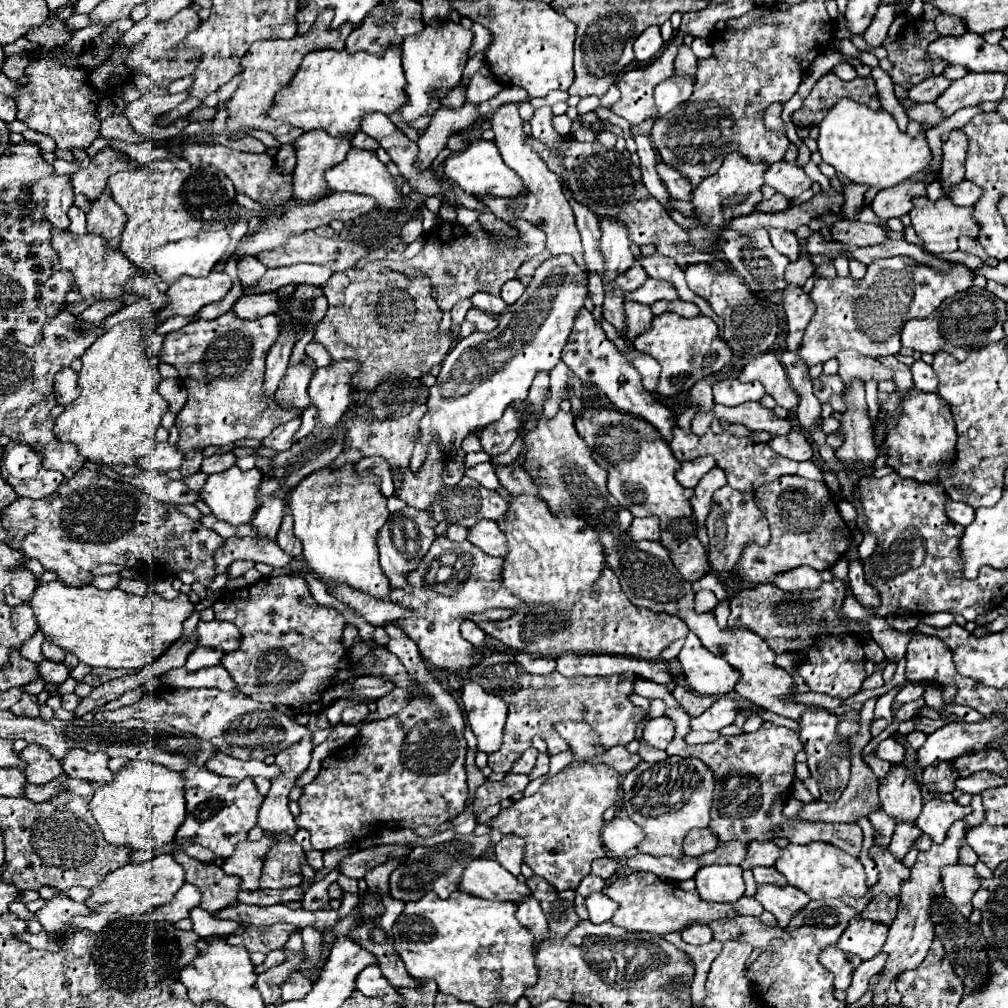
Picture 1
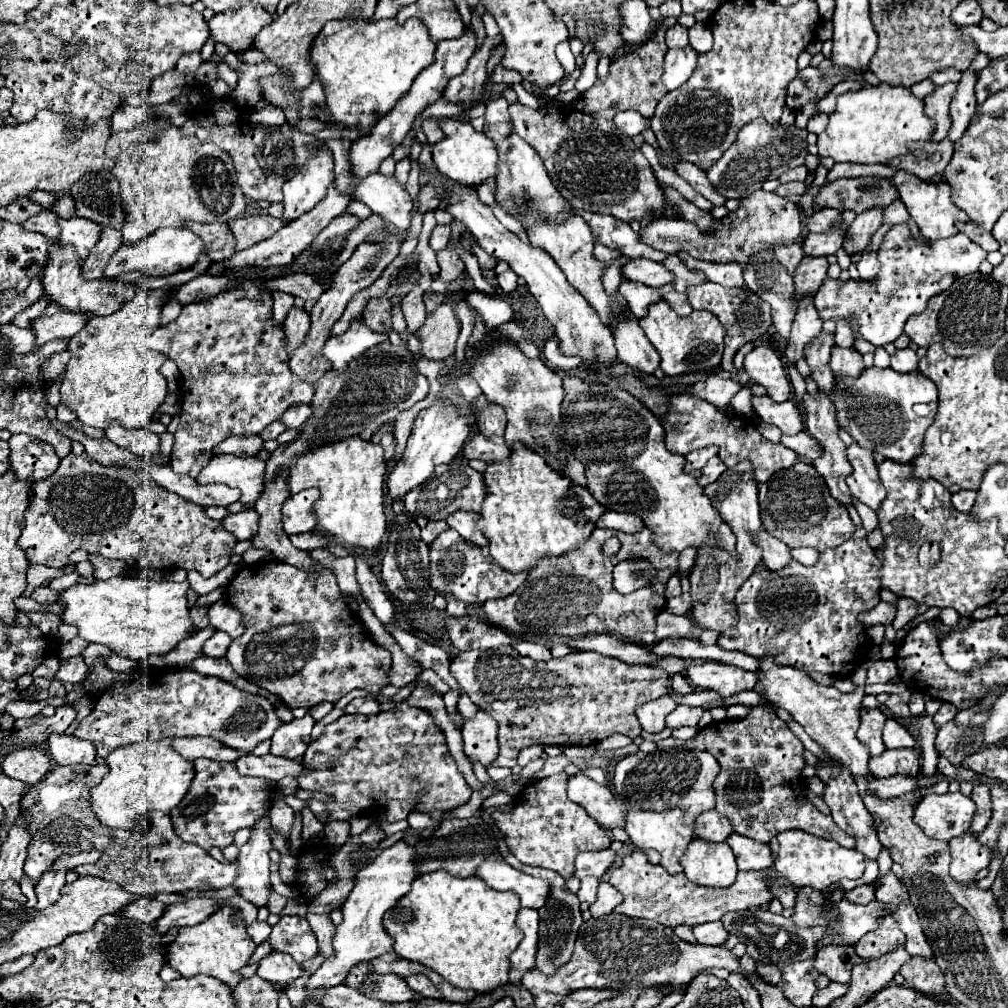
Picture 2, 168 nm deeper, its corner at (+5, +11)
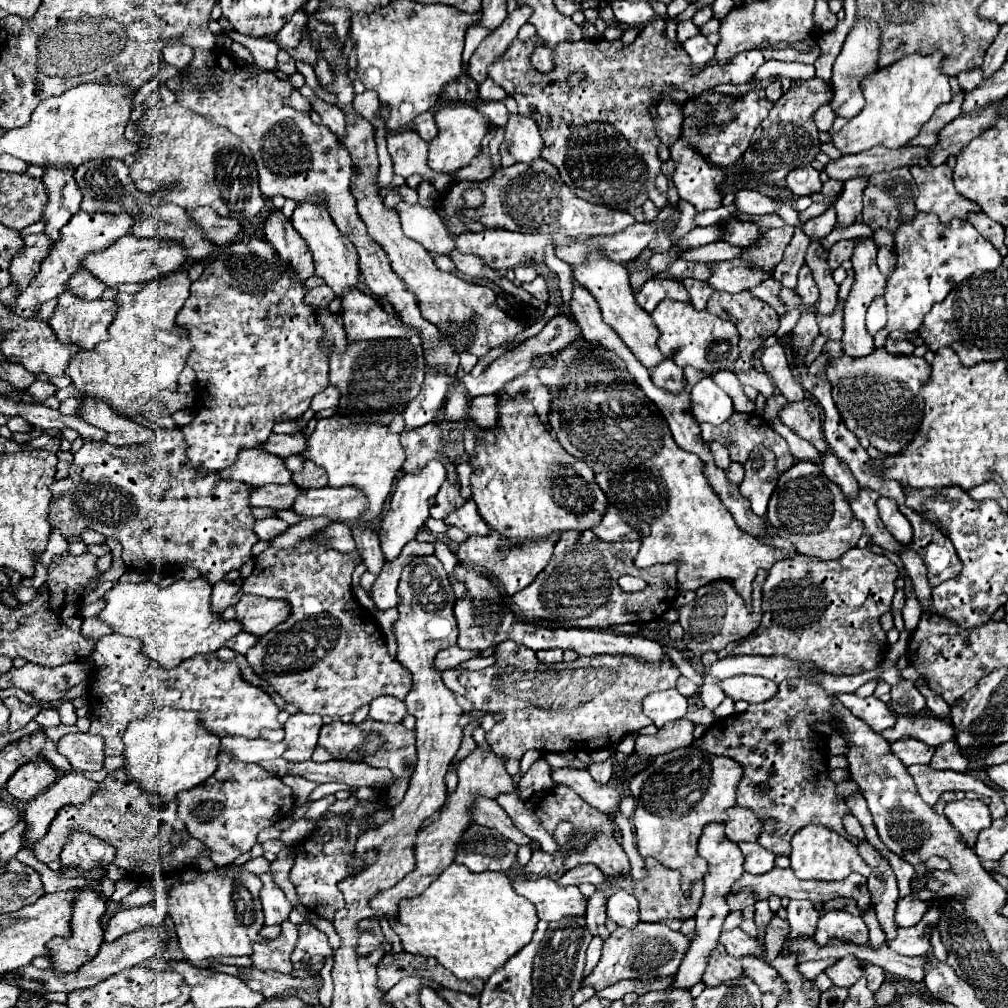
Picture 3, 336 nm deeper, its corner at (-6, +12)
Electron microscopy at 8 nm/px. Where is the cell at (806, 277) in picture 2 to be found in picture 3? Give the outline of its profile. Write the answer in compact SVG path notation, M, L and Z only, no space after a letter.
M841 240L841 242L837 242L835 246L831 246L831 250L829 250L829 254L827 254L827 264L829 264L829 268L831 268L831 270L839 268L841 262L845 262L845 260L851 256L853 248L855 248L855 240Z

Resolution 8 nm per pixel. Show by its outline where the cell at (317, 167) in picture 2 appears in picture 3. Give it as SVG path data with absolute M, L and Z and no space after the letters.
M299 202L299 206L295 208L295 212L291 216L291 224L299 232L299 236L305 240L305 244L309 246L309 252L315 260L315 274L321 276L333 288L333 292L337 296L339 296L339 292L343 292L343 288L353 288L359 282L357 280L359 266L357 266L355 248L335 228L325 202Z

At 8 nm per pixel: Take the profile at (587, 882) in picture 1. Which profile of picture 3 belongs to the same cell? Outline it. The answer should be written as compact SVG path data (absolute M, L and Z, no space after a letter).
M597 890L589 900L587 900L587 928L591 930L593 936L601 936L603 940L609 936L607 928L605 926L605 902L607 902L607 896L603 890Z

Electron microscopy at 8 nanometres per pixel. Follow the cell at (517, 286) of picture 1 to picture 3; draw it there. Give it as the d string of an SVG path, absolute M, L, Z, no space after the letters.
M517 266L515 268L515 280L517 284L525 284L525 282L531 282L537 278L537 272L533 266Z

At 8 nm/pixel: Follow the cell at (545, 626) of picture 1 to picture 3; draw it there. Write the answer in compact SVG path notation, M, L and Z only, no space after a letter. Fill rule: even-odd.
M583 530L583 532L563 532L563 536L557 540L555 550L553 550L553 558L549 560L549 564L543 568L543 572L523 590L519 590L517 594L513 594L509 598L511 608L517 616L521 616L523 620L529 622L541 622L543 626L549 628L557 628L559 622L565 622L567 628L597 628L597 630L607 630L611 626L621 626L621 624L647 624L647 622L655 622L657 618L661 618L671 604L675 604L675 598L679 594L677 588L677 564L655 564L651 568L637 568L633 564L635 554L639 552L641 542L605 542L601 540L593 530ZM623 550L625 552L625 560L615 560L615 554ZM623 574L631 574L631 576L639 576L643 580L649 582L649 586L643 592L623 592L617 586L617 578Z

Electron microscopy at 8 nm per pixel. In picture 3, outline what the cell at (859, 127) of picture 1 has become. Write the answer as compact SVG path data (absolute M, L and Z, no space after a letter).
M933 52L929 56L911 54L895 62L891 68L885 68L879 74L863 80L861 88L867 104L837 134L833 134L833 146L843 156L847 156L865 152L873 146L901 148L909 144L919 134L921 126L933 116L933 112L941 104L947 104L953 96L949 88L949 78L943 72L939 72L941 58L943 56L939 56L939 52Z

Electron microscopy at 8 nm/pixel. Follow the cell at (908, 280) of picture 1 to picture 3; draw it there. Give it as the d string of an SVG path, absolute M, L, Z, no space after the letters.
M917 212L915 218L895 230L895 254L897 266L885 288L889 314L889 322L885 328L889 332L915 332L923 322L923 316L931 310L935 302L945 300L945 296L957 284L961 284L977 270L997 270L1003 260L993 244L983 240L983 236L975 232L975 226L967 220L957 220L955 224L951 224L951 228L943 228L937 216L925 212Z

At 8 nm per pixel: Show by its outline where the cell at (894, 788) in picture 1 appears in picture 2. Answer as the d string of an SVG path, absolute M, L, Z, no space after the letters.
M886 749L880 757L870 759L870 771L876 777L892 777L896 773L920 773L920 751L918 749Z

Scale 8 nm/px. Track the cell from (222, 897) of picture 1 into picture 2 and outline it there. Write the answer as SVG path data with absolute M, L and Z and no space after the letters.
M54 765L44 781L30 787L30 791L22 799L22 811L32 833L32 841L28 845L28 859L24 865L24 873L38 881L42 873L62 855L74 855L80 851L90 851L92 847L102 851L102 857L96 865L78 867L80 875L104 877L108 881L116 881L127 891L140 895L152 895L154 891L162 893L182 893L184 889L204 889L208 883L214 889L228 887L236 879L234 863L218 863L212 859L202 847L184 843L180 837L172 837L170 817L164 813L148 813L142 817L142 823L130 831L108 829L102 825L88 805L88 793L94 785L98 785L108 773L106 765L72 765L60 767Z

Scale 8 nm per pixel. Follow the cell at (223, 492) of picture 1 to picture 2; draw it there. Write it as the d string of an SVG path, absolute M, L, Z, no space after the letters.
M214 455L196 481L200 481L200 485L224 483L228 487L238 487L242 491L240 501L254 505L264 491L264 461L258 457Z

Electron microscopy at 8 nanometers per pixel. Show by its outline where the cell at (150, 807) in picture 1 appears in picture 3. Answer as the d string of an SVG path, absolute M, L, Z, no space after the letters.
M155 710L143 720L135 720L123 734L125 772L145 794L159 794L167 800L181 790L191 790L207 780L217 768L219 738L199 724L199 714L185 710Z

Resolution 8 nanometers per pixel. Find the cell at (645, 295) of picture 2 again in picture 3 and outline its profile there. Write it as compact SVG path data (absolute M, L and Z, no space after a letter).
M651 278L647 280L639 292L635 292L635 300L641 308L645 308L647 312L653 312L657 308L657 304L663 298L673 298L673 300L689 300L687 290L683 288L681 282L677 280L667 280L667 278Z

